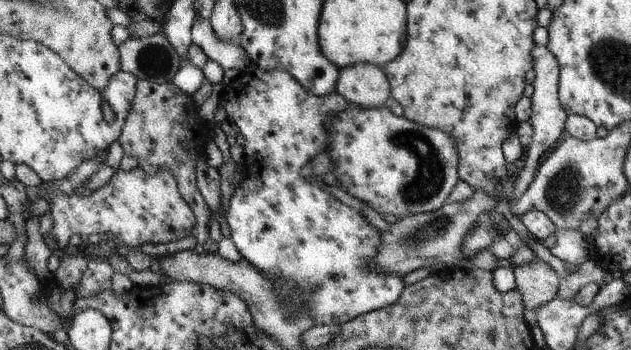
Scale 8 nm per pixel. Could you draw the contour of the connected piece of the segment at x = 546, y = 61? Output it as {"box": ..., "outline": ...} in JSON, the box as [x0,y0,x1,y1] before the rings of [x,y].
{"box":[509,46,567,200],"outline":[[[536,46],[532,48],[532,60],[536,60],[535,79],[533,81],[534,92],[531,96],[531,109],[530,120],[528,122],[532,125],[534,134],[530,140],[527,141],[526,147],[528,153],[526,160],[524,160],[524,168],[521,170],[516,185],[512,188],[509,200],[518,200],[532,183],[537,168],[541,164],[540,157],[547,151],[553,149],[558,144],[558,139],[562,136],[562,132],[566,129],[567,111],[559,99],[559,61],[548,47]]]}

